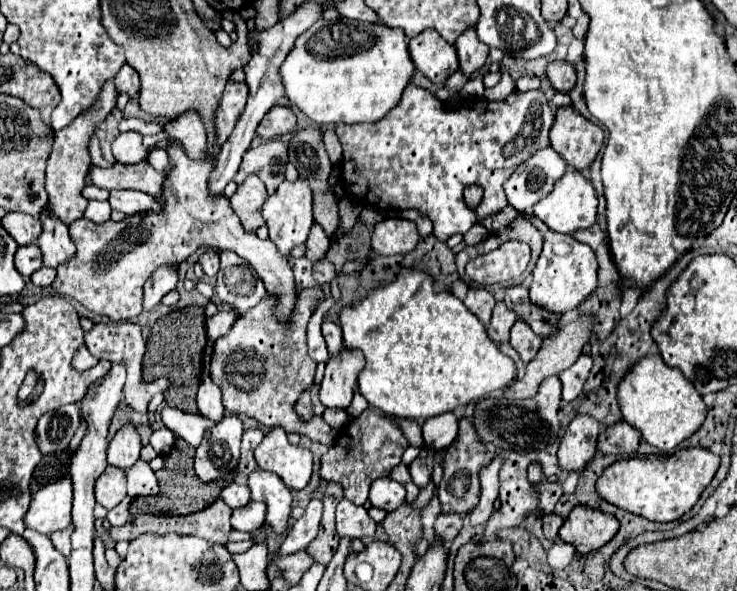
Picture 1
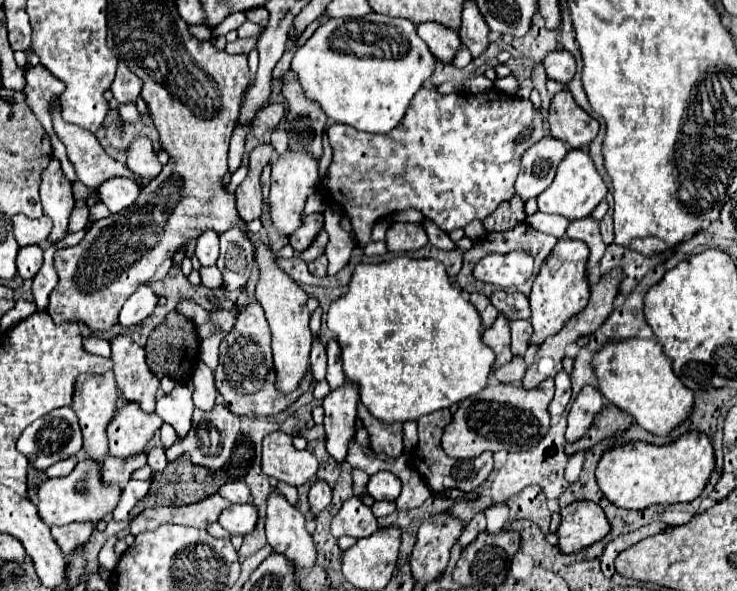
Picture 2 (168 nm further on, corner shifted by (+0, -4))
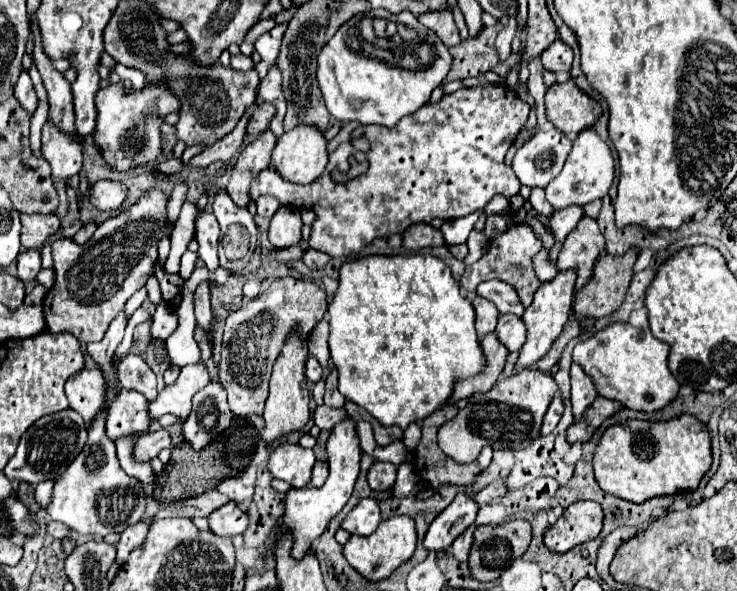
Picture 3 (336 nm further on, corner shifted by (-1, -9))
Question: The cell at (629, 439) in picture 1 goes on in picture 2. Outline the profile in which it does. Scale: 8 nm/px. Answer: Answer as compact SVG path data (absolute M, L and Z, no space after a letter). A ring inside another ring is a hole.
M607 405L603 407L603 411L599 411L593 419L593 425L589 427L589 431L577 439L575 443L567 443L565 453L573 455L577 451L587 451L587 447L593 447L597 441L605 439L605 437L615 437L619 435L623 429L627 429L633 423L633 417L625 411L621 411L615 405Z

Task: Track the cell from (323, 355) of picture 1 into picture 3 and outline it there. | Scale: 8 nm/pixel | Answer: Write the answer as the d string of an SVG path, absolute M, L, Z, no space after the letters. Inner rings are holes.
M308 356L308 360L306 360L306 378L310 382L318 382L322 378L322 366L318 364L318 360L314 356Z

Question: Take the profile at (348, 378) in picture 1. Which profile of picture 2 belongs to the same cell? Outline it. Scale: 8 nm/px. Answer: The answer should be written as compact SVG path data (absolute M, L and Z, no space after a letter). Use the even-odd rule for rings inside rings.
M345 383L339 391L331 391L323 399L325 409L325 449L341 465L347 457L349 443L355 439L359 393L355 383Z

